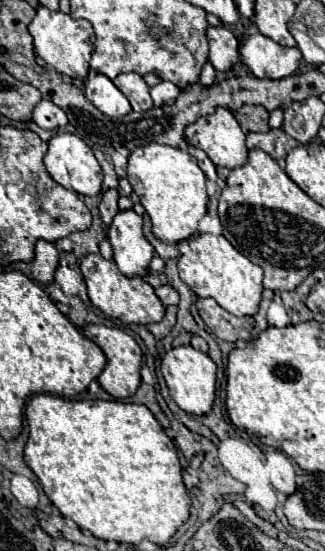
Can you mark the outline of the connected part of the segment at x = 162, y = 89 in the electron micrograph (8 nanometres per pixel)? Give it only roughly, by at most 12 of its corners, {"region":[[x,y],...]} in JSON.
{"region":[[171,81],[151,87],[155,105],[173,103],[179,87]]}

